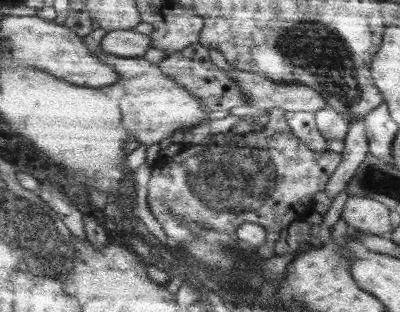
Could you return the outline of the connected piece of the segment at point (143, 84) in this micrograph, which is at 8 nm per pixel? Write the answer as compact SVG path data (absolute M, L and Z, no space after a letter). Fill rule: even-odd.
M104 28L96 29L84 37L84 40L90 46L90 50L98 54L102 62L118 70L118 74L122 76L120 81L100 89L102 94L108 94L120 102L122 112L124 112L124 126L130 136L138 138L141 146L152 146L168 138L168 134L172 134L178 128L188 128L188 126L192 128L209 119L208 113L210 112L202 110L198 98L190 94L184 86L174 82L170 76L166 76L158 64L151 63L144 57L126 58L106 51L103 42L108 33L110 32ZM150 130L168 130L168 132L150 132Z

